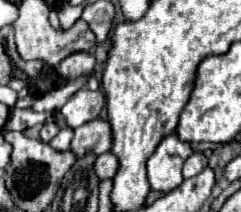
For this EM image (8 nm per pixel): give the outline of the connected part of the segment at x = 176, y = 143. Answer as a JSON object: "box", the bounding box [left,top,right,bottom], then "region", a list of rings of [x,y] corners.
{"box":[147,135,193,193],"region":[[[167,135],[159,143],[157,151],[147,161],[147,179],[153,191],[169,193],[181,185],[181,167],[185,159],[193,153],[189,143],[177,139],[177,135]]]}

